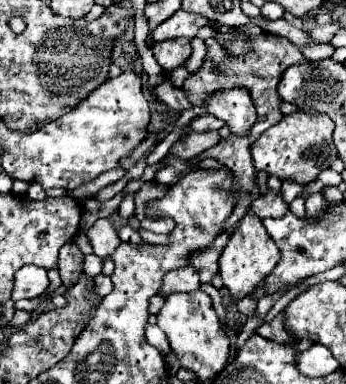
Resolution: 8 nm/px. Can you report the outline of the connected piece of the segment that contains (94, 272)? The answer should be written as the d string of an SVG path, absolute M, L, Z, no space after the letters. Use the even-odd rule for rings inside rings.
M91 254L91 256L85 258L85 274L89 274L89 276L99 276L99 274L101 274L101 268L103 268L103 260L101 260L99 256Z

